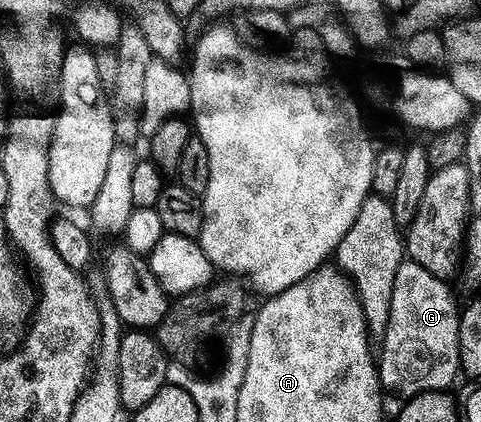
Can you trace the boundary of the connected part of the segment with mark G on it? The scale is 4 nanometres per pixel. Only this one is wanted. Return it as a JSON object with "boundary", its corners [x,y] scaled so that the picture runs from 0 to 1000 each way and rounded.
{"boundary":[[[842,611],[827,628],[827,647],[819,647],[819,694],[811,704],[811,751],[794,796],[798,815],[786,822],[790,915],[800,929],[817,927],[823,936],[854,941],[888,927],[931,927],[948,889],[958,886],[952,846],[956,727],[938,685],[923,671],[929,668],[917,654],[877,637],[877,628],[859,614]]]}

